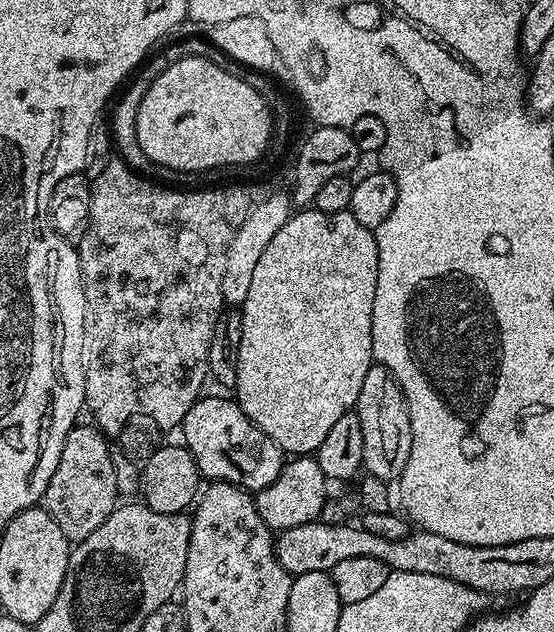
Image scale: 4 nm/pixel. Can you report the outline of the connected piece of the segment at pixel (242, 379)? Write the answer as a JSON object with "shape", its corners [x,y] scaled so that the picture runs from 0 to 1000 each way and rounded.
{"shape":[[[542,331],[529,337],[495,369],[487,388],[473,400],[464,422],[458,426],[458,440],[451,445],[451,459],[444,464],[444,476],[431,487],[437,508],[437,540],[430,546],[430,597],[422,614],[422,630],[433,639],[433,646],[444,653],[444,660],[480,691],[505,706],[522,722],[556,723],[570,715],[588,698],[588,685],[603,679],[610,660],[630,655],[641,646],[646,634],[646,622],[653,622],[653,603],[661,590],[673,581],[671,566],[671,491],[675,489],[675,470],[679,468],[679,446],[682,445],[682,388],[673,361],[652,356],[646,343],[639,343],[634,332],[612,334],[601,340],[583,340],[569,331]]]}

